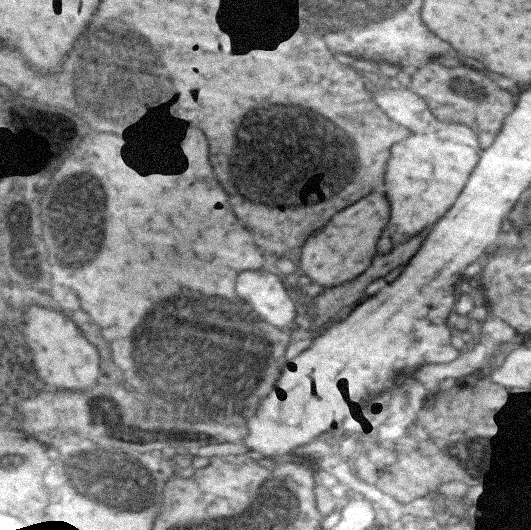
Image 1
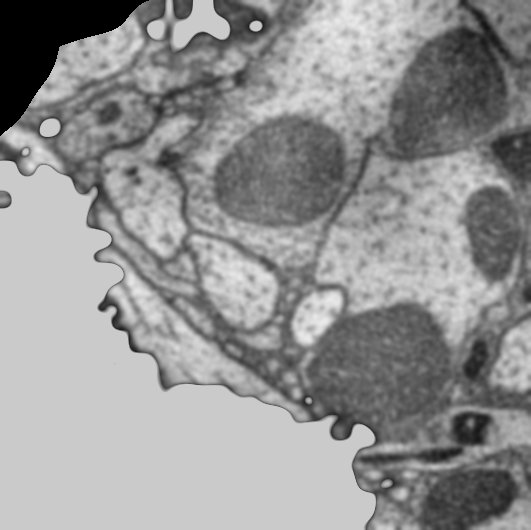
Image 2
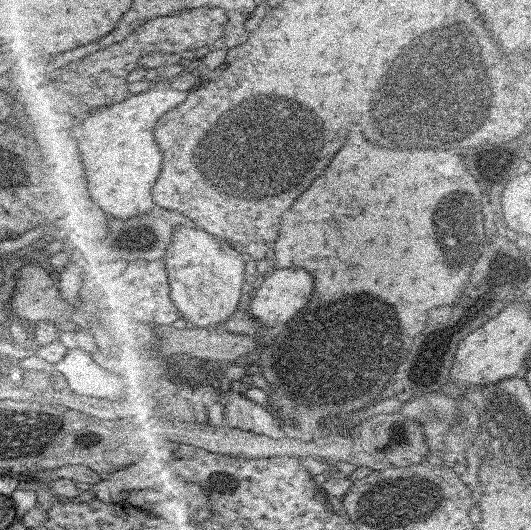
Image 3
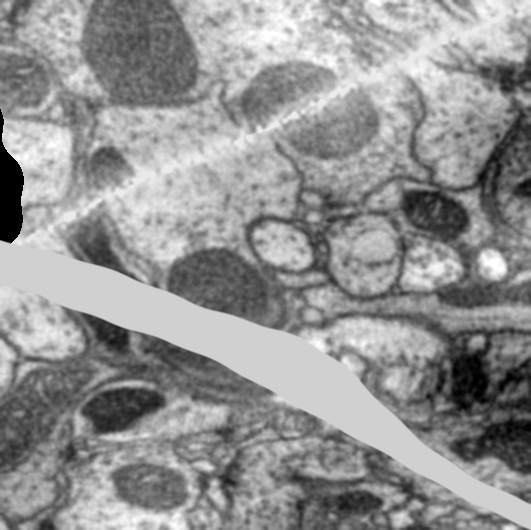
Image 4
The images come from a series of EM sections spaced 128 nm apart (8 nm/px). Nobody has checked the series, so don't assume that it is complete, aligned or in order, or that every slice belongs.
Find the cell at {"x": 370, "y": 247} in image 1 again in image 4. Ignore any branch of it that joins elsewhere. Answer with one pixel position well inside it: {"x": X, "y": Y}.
{"x": 367, "y": 251}

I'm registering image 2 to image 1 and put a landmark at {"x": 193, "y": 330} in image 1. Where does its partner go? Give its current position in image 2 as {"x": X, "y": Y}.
{"x": 378, "y": 354}

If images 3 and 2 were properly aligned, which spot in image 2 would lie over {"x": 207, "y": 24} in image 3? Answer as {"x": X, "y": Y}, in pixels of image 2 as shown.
{"x": 223, "y": 45}

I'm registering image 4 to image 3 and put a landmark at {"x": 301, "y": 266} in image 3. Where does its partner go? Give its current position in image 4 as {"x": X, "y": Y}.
{"x": 275, "y": 226}

